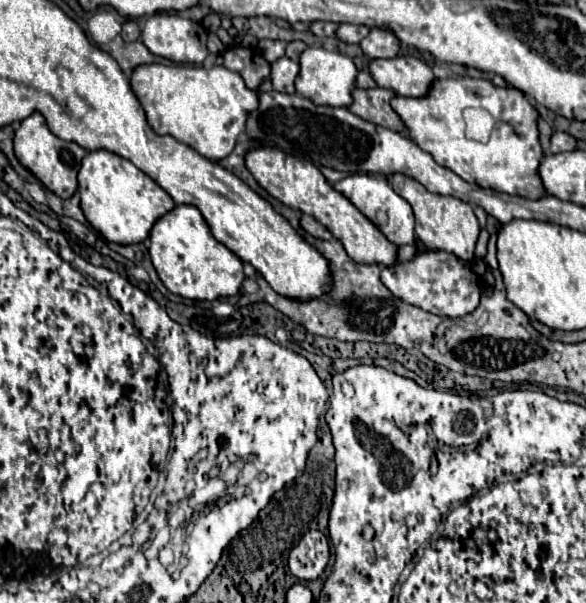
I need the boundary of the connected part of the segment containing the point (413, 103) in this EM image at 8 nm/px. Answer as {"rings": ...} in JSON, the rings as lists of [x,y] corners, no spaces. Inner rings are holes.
{"rings":[[[470,77],[436,79],[426,97],[420,97],[420,99],[394,97],[392,109],[402,117],[412,141],[416,141],[424,151],[428,151],[436,159],[438,165],[452,169],[464,181],[470,183],[474,179],[474,183],[484,189],[492,189],[492,191],[500,191],[500,193],[508,193],[508,195],[520,195],[524,199],[542,199],[546,195],[546,189],[544,189],[540,173],[538,173],[540,161],[544,157],[540,141],[538,141],[538,125],[536,125],[538,113],[528,103],[526,95],[520,93],[518,89],[502,89],[490,81],[470,79]],[[464,107],[484,107],[496,119],[496,125],[494,125],[494,131],[492,131],[488,143],[478,143],[478,141],[466,139],[466,135],[464,135],[466,125],[464,125],[464,117],[462,117]]]}

